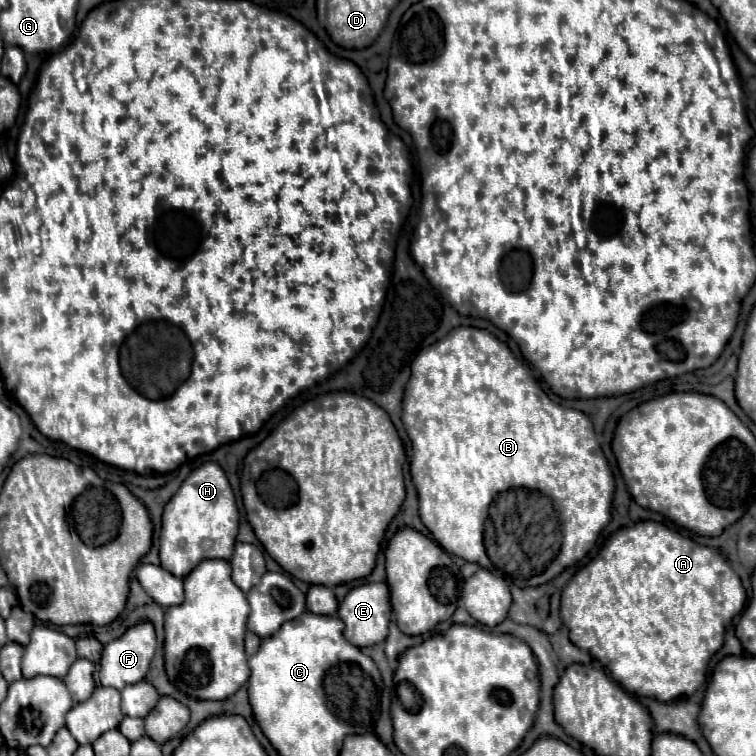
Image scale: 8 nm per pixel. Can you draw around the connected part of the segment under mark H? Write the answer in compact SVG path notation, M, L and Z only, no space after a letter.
M205 463L189 473L179 491L163 509L159 557L163 569L185 577L201 559L229 559L237 537L237 505L225 471L219 463Z

